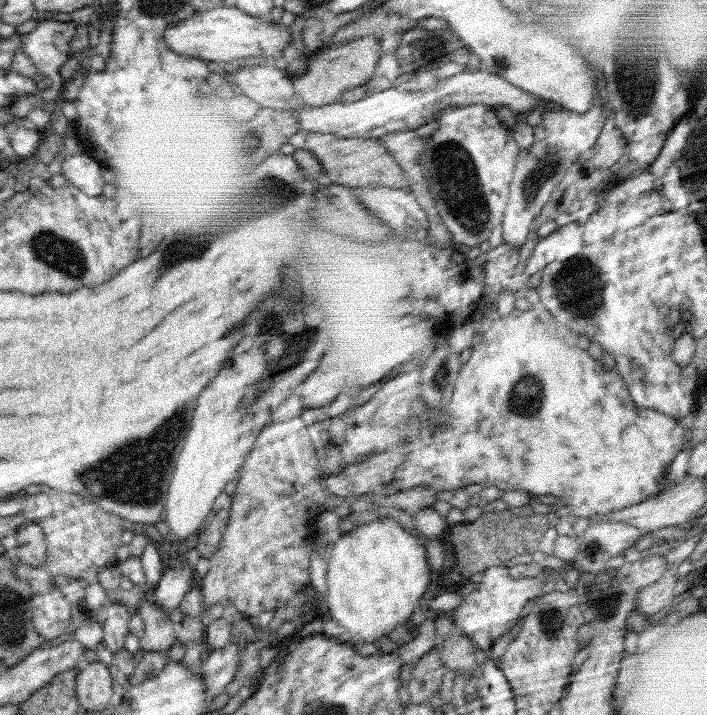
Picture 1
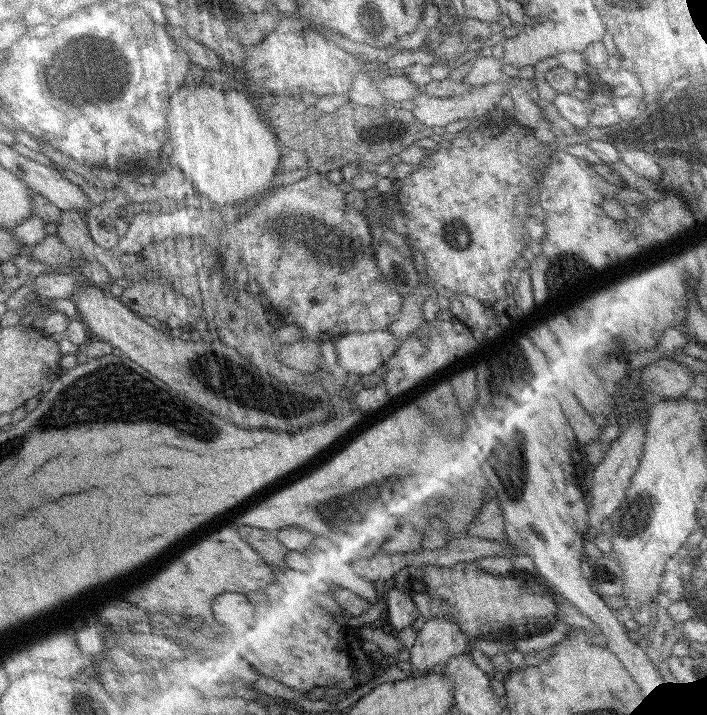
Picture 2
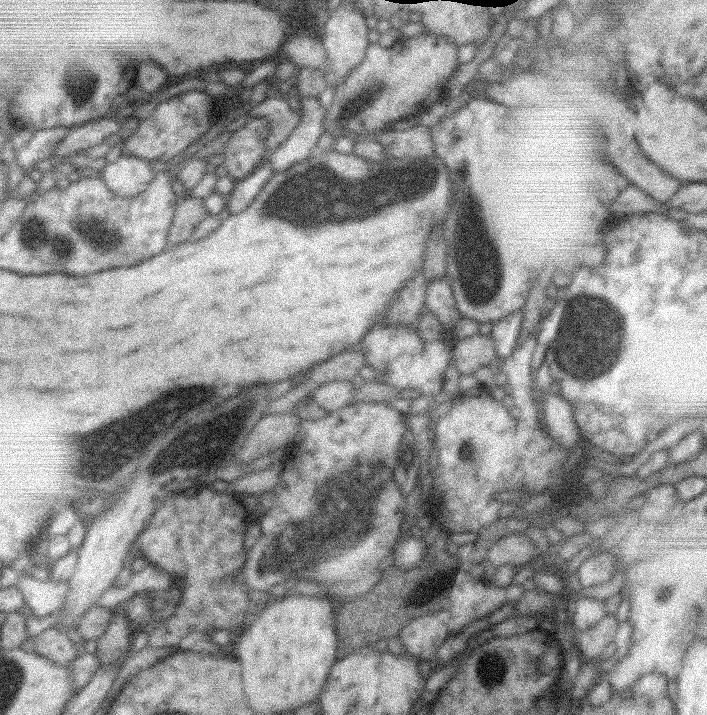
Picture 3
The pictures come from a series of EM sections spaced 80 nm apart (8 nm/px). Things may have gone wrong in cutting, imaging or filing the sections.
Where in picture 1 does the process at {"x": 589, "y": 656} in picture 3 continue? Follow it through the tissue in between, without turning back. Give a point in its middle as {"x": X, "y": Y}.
{"x": 657, "y": 596}

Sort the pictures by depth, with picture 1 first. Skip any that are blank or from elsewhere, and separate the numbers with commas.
1, 2, 3

